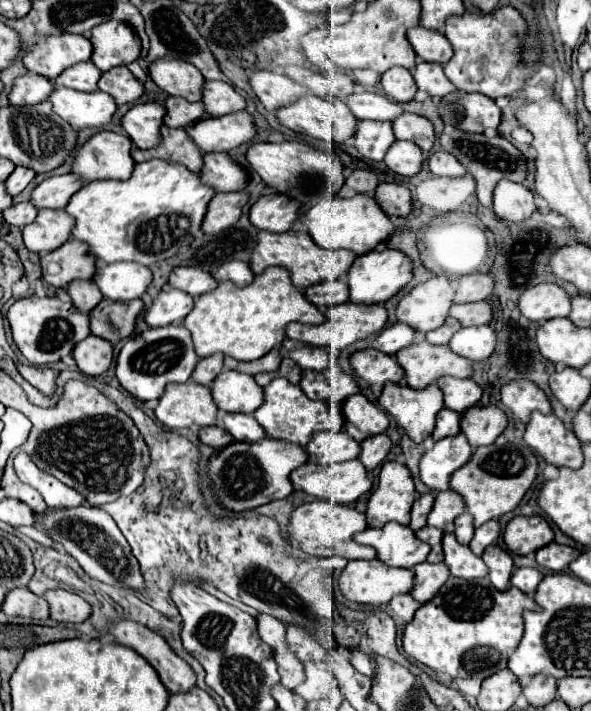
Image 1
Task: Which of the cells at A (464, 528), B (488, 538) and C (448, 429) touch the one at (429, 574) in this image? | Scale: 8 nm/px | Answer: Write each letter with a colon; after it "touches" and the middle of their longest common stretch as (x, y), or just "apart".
A: apart
B: apart
C: apart

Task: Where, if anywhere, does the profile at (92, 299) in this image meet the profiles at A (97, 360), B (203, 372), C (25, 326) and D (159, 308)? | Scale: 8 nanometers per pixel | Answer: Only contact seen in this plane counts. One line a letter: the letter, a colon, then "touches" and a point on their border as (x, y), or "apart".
A: apart
B: apart
C: touches (79, 310)
D: apart

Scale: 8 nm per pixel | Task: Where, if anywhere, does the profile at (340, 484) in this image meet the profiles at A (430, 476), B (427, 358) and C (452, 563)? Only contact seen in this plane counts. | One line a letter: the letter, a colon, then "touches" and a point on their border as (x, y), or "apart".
A: apart
B: apart
C: apart

